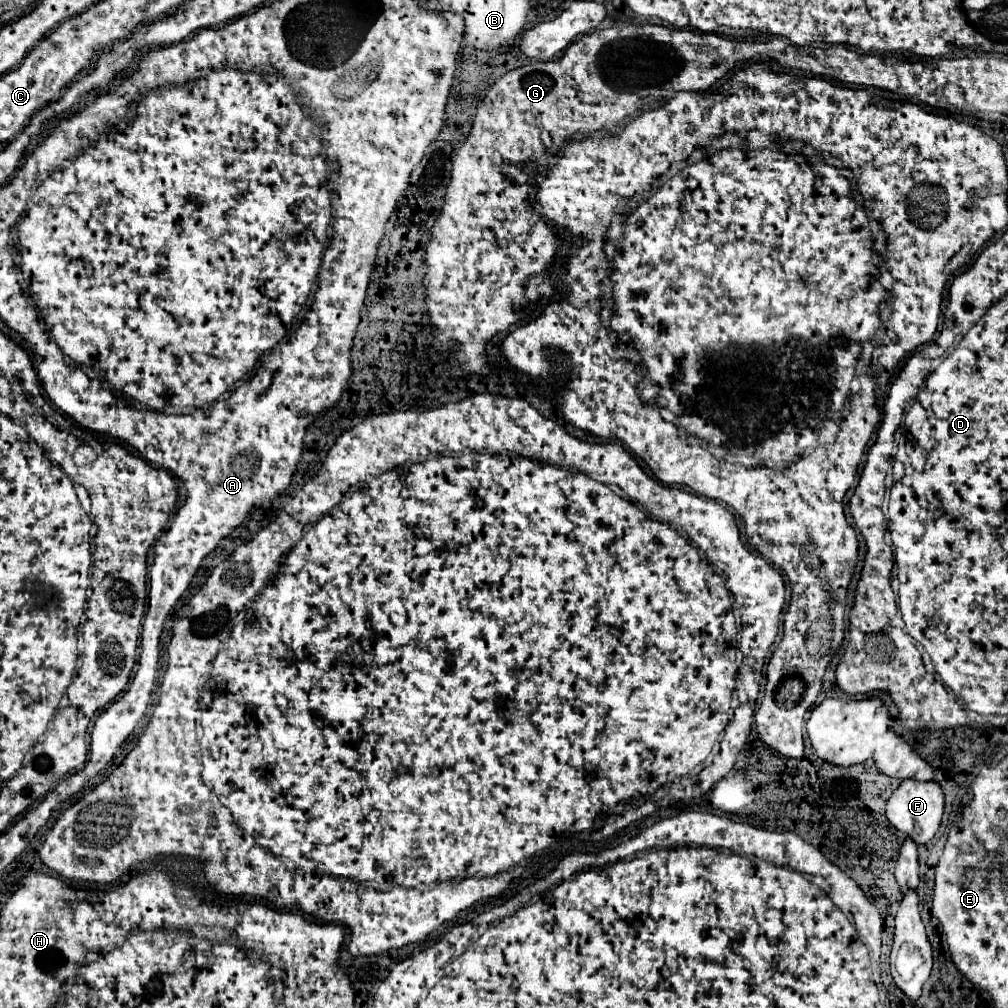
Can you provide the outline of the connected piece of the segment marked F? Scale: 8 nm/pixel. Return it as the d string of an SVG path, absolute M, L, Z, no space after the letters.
M904 779L898 785L898 789L892 793L892 797L888 799L888 805L886 805L886 817L888 817L890 825L896 827L898 831L906 833L908 837L916 839L916 843L920 843L920 845L928 843L936 835L942 813L944 813L944 791L938 781Z

